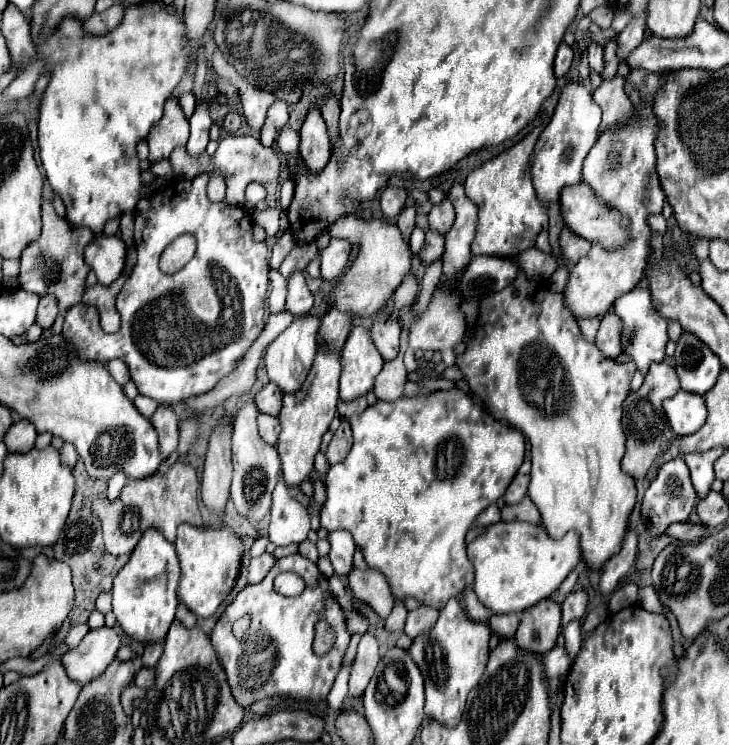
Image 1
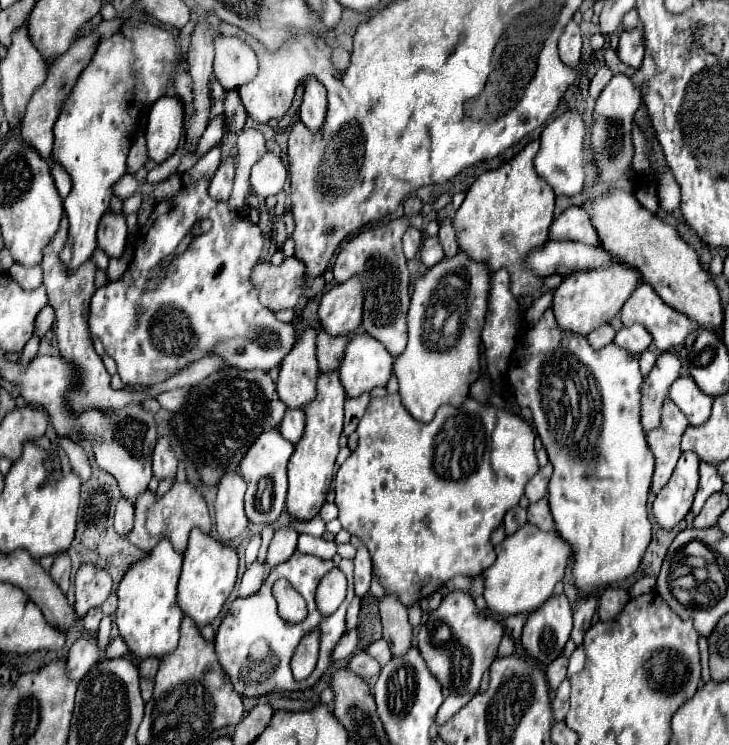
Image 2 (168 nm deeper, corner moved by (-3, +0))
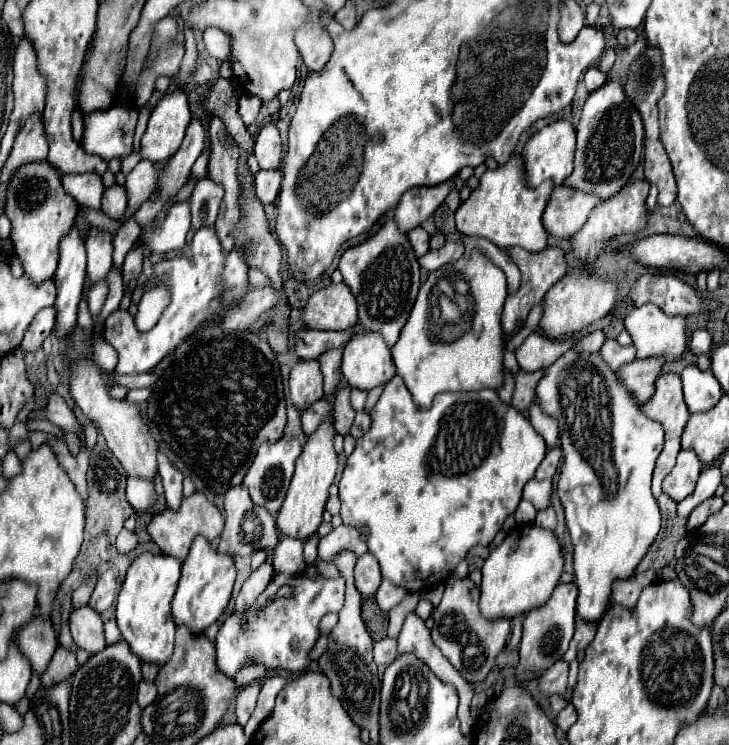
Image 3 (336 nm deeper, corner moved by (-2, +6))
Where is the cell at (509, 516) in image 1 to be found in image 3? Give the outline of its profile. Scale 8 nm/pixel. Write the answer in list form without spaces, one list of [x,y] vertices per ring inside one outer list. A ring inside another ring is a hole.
[[[549,506],[549,508],[545,508],[545,510],[539,510],[539,512],[537,512],[535,526],[539,526],[539,528],[547,528],[547,530],[555,530],[555,526],[557,526],[555,510],[553,510],[551,506]]]

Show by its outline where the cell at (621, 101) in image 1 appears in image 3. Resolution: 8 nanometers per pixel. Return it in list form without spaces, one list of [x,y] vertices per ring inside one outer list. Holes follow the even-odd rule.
[[[617,78],[607,80],[601,88],[589,94],[581,120],[577,124],[577,150],[575,150],[575,170],[565,180],[565,184],[585,192],[595,194],[601,200],[615,196],[635,172],[643,154],[643,122],[637,108],[625,98],[623,84]]]

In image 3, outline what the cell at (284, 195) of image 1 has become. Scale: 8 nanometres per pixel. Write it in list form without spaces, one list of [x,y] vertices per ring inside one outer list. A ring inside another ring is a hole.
[[[265,124],[255,138],[255,158],[263,170],[277,170],[283,158],[283,146],[275,124]]]

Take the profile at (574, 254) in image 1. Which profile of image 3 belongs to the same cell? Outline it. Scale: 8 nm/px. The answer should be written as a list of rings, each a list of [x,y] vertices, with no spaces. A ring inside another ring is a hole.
[[[555,186],[549,196],[549,202],[545,206],[545,212],[543,212],[543,226],[547,228],[549,234],[553,234],[557,238],[569,238],[577,230],[581,230],[581,226],[587,222],[587,218],[597,202],[599,202],[599,198],[593,198],[591,194],[581,194],[581,190],[575,190],[571,186]]]

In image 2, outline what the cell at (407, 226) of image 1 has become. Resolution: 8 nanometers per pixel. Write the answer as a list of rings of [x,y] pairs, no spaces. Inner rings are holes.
[[[408,228],[406,234],[402,236],[402,250],[406,260],[412,260],[420,250],[420,246],[422,246],[422,232],[416,228]]]

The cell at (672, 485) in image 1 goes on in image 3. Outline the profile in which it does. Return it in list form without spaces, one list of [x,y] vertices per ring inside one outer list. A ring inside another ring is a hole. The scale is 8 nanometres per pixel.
[[[681,450],[677,456],[675,468],[663,482],[663,492],[669,494],[675,502],[681,502],[695,488],[695,482],[701,470],[703,470],[703,464],[699,462],[697,454],[693,454],[693,450]]]

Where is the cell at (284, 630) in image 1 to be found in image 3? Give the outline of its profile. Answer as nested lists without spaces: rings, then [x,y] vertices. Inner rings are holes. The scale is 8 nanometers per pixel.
[[[275,574],[265,588],[265,592],[257,598],[253,610],[245,616],[229,616],[223,626],[219,628],[215,648],[217,648],[217,666],[219,670],[233,678],[237,674],[239,666],[247,658],[265,664],[267,668],[285,668],[289,672],[303,672],[309,664],[309,650],[319,638],[319,622],[329,612],[339,612],[343,606],[343,594],[345,594],[345,580],[313,580],[303,574],[285,576]],[[281,586],[291,586],[293,596],[279,596]]]

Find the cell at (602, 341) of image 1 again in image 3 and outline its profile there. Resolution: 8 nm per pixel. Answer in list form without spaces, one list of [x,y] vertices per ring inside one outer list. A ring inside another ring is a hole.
[[[643,304],[635,310],[631,310],[625,316],[625,330],[633,338],[633,346],[637,350],[637,358],[661,358],[663,362],[671,364],[681,358],[681,354],[689,346],[689,332],[687,332],[687,318],[683,316],[667,316],[659,306],[655,304]]]

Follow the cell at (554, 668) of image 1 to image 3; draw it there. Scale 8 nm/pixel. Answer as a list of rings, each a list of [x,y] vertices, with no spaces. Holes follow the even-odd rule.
[[[557,662],[557,666],[551,666],[539,680],[537,680],[537,688],[541,692],[541,696],[549,698],[553,694],[561,694],[565,692],[565,684],[567,684],[567,672],[569,672],[569,664],[567,662]]]

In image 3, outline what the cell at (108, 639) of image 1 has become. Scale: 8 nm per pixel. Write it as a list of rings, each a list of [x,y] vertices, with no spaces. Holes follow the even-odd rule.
[[[59,646],[47,666],[47,670],[43,672],[43,686],[51,688],[53,684],[59,684],[63,680],[67,680],[69,672],[77,670],[77,660],[75,660],[75,652]]]

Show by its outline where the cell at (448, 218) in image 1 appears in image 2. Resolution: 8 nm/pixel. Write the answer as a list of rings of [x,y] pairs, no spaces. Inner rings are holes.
[[[444,218],[440,220],[440,230],[438,230],[438,238],[440,244],[446,252],[446,256],[454,256],[454,252],[458,252],[458,242],[456,242],[456,230],[452,226],[452,218]]]

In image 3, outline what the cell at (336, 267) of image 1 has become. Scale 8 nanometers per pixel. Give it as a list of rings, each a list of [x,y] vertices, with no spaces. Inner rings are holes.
[[[387,220],[373,238],[343,252],[339,270],[343,274],[343,282],[357,298],[361,326],[369,332],[379,332],[385,342],[393,346],[411,314],[421,286],[421,268],[407,236],[393,220]]]

